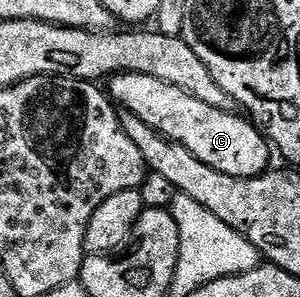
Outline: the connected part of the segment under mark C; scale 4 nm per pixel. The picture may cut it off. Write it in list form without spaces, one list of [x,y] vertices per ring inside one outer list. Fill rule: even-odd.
[[[142,73],[113,75],[107,80],[106,91],[117,108],[134,113],[134,117],[146,121],[158,133],[190,149],[202,165],[210,165],[218,173],[253,179],[269,170],[270,144],[260,128],[241,114],[214,109],[214,105],[205,105],[198,97],[190,97],[190,93],[174,85]]]

